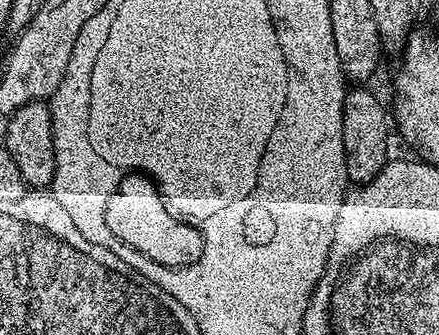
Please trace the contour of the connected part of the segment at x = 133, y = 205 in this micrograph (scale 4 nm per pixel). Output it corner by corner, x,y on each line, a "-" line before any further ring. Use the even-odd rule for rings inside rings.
112,190
109,205
105,209
105,222
109,225
109,233
113,233
113,237
121,237
125,245
133,245
137,253
145,253
145,257
149,257
149,261
157,261
157,265
166,267
193,265
205,249
203,234
199,232
194,222
186,223
183,219
174,219
170,206
159,211
159,206
164,202
162,194
118,195
-
119,199
123,199
127,207
119,207

